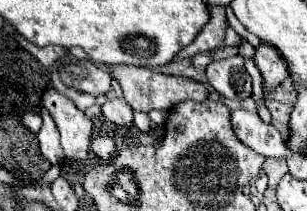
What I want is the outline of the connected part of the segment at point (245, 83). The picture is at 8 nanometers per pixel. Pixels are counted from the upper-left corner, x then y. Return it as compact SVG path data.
M240 55L232 59L212 61L206 67L208 83L228 99L246 99L252 95L252 77Z

